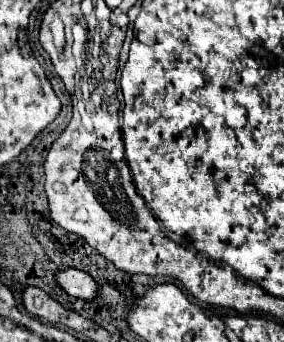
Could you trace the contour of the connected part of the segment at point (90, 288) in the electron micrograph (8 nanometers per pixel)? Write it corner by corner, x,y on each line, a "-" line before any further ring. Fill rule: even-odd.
74,267
58,269
54,273
54,277
56,277
58,287
64,289
72,297
80,297
80,299
94,299
96,297
96,291
98,291
96,281
80,269
74,269

